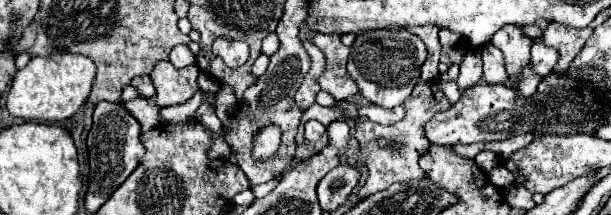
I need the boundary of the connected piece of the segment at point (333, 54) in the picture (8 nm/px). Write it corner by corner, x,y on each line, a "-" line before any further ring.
316,33
310,39
326,57
326,69
320,75
318,83
322,91
328,91
336,101
350,99
358,93
354,79
346,71
346,59
350,55
350,47
346,47
338,35

